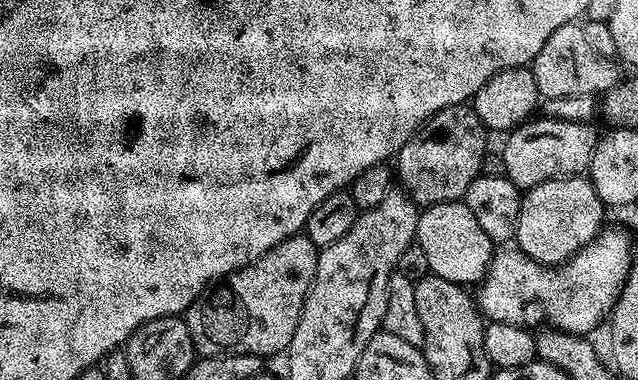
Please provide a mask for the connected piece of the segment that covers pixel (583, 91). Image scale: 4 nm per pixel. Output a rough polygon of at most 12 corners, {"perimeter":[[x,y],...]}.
{"perimeter":[[581,26],[555,28],[531,64],[542,99],[604,95],[618,63]]}

